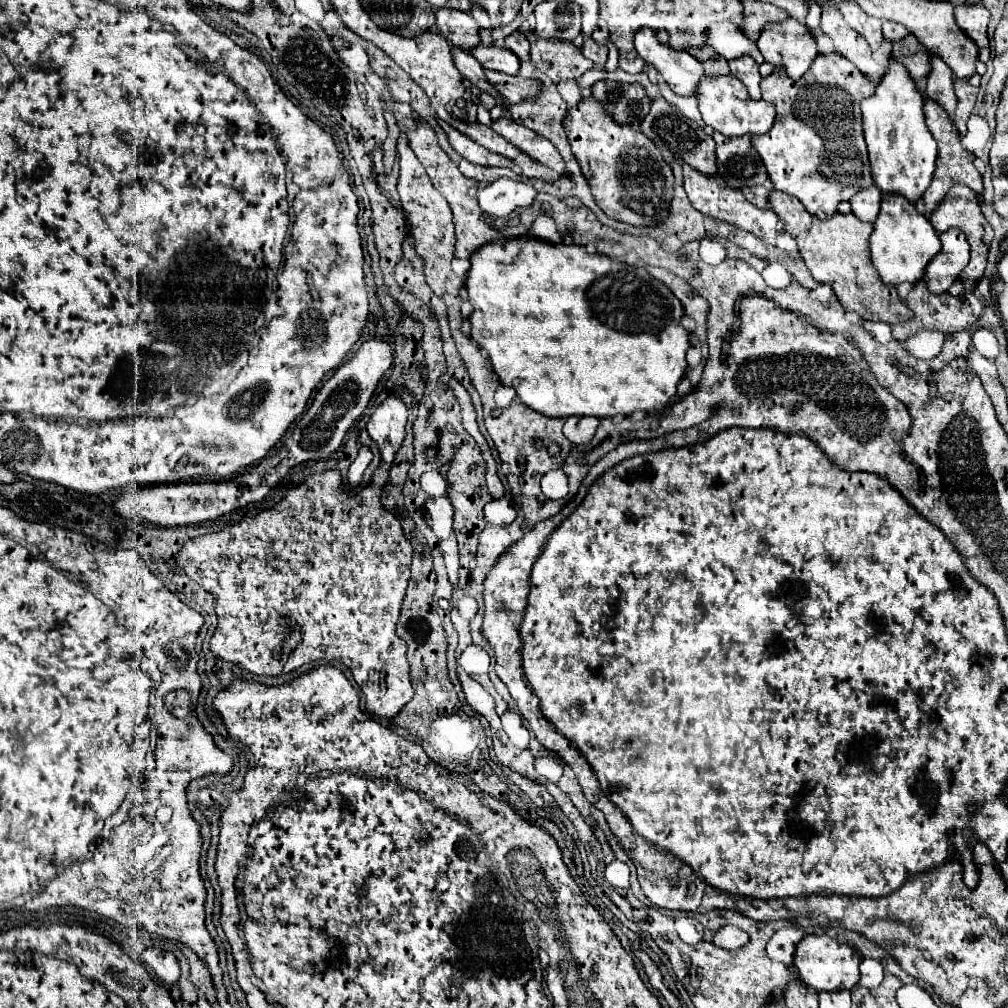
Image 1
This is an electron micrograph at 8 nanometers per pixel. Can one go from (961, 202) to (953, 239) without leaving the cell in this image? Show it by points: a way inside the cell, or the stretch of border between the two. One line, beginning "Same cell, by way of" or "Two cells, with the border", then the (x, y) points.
Two cells, with the border (938, 232), (957, 228), (966, 235), (970, 245), (970, 261), (965, 269), (963, 269), (960, 277)

